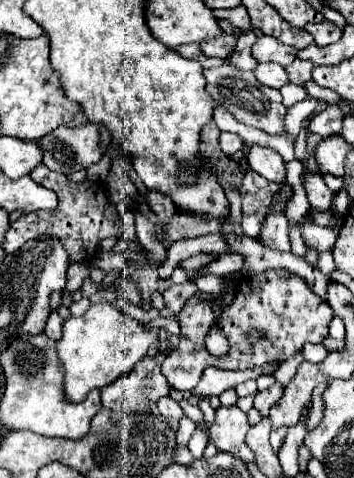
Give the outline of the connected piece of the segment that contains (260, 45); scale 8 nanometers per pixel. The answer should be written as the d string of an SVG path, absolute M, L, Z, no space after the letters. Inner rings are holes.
M259 36L253 44L253 56L257 62L277 62L281 66L291 64L297 58L297 50L281 44L273 36Z

